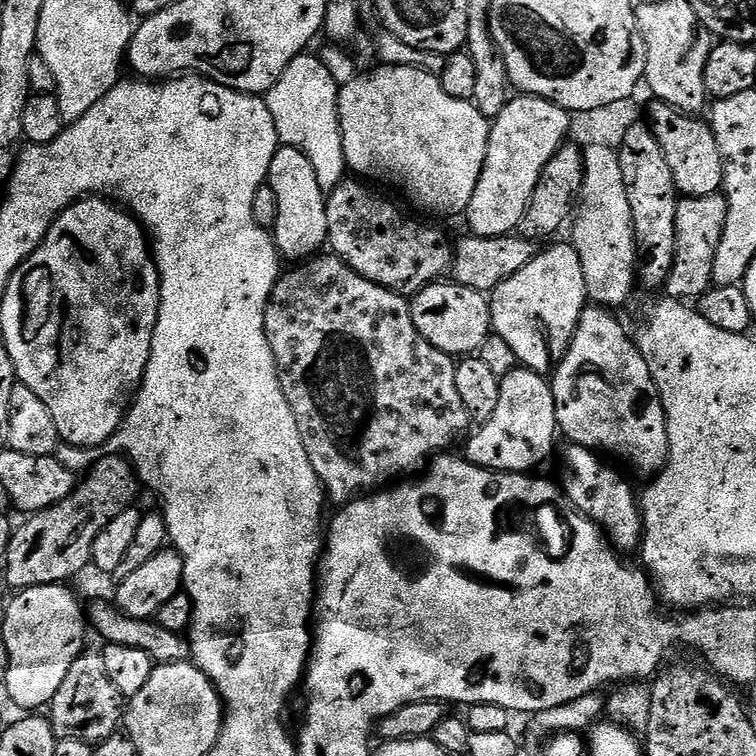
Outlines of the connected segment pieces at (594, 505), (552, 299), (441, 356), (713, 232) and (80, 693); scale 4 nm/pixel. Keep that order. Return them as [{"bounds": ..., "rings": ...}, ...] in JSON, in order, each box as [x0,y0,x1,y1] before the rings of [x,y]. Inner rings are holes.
[{"bounds":[562,444,644,549],"rings":[[[572,444],[569,449],[564,456],[565,462],[568,463],[568,473],[565,474],[564,480],[562,479],[564,495],[579,512],[583,512],[588,519],[600,525],[613,548],[639,549],[644,534],[644,517],[637,493],[632,493],[631,486],[610,465],[603,464],[600,461],[603,459],[593,449],[577,444]]]},{"bounds":[466,243,589,474],"rings":[[[571,243],[556,244],[553,248],[537,251],[518,274],[506,278],[496,289],[490,293],[492,305],[492,327],[495,335],[506,338],[506,343],[512,347],[517,361],[523,366],[518,366],[510,374],[503,376],[498,394],[498,406],[494,414],[479,429],[477,436],[469,435],[468,452],[466,459],[480,468],[489,468],[491,472],[522,472],[525,474],[536,470],[536,467],[552,452],[552,439],[557,439],[556,407],[551,383],[543,380],[536,372],[551,373],[555,365],[564,360],[568,347],[576,333],[580,315],[584,313],[589,303],[586,290],[586,278],[582,272],[582,262],[576,249]]]},{"bounds":[264,254,470,506],"rings":[[[317,254],[307,262],[301,263],[293,272],[285,271],[272,287],[268,305],[264,311],[264,329],[270,342],[270,350],[274,354],[276,376],[282,386],[282,394],[286,394],[286,402],[290,402],[290,410],[294,410],[294,422],[298,422],[298,434],[302,434],[302,446],[306,446],[306,454],[310,454],[310,466],[318,474],[324,486],[327,499],[338,506],[345,506],[357,498],[383,489],[391,480],[412,472],[420,463],[447,453],[448,448],[460,435],[463,437],[470,427],[468,411],[462,406],[462,398],[458,394],[458,378],[456,377],[457,361],[447,356],[442,350],[430,346],[426,338],[418,334],[414,326],[411,303],[399,292],[391,292],[388,288],[378,286],[362,274],[358,274],[346,262],[342,262],[334,254]]]},{"bounds":[666,195,728,302],"rings":[[[723,195],[689,196],[678,203],[676,215],[676,253],[672,269],[666,281],[667,295],[681,302],[687,301],[687,296],[698,298],[707,292],[712,284],[712,267],[714,254],[718,254],[718,242],[722,242],[722,230],[726,222],[728,201]]]},{"bounds":[46,650,125,746],"rings":[[[84,650],[74,666],[66,670],[66,678],[62,678],[62,686],[58,686],[58,694],[54,694],[46,716],[52,722],[57,740],[78,738],[78,742],[99,746],[111,736],[117,735],[125,711],[125,697],[120,695],[114,682],[110,682],[103,655],[99,651]]]}]

